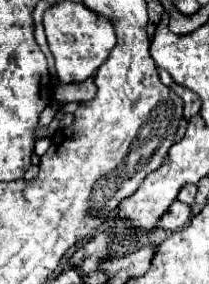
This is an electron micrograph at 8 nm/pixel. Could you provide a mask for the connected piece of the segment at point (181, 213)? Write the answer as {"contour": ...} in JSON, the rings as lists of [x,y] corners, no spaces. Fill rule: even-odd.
{"contour":[[[175,200],[171,204],[171,208],[163,214],[163,218],[159,220],[157,226],[175,232],[175,230],[183,228],[189,222],[189,218],[191,218],[191,206],[185,204],[185,202],[181,202],[181,200]]]}

